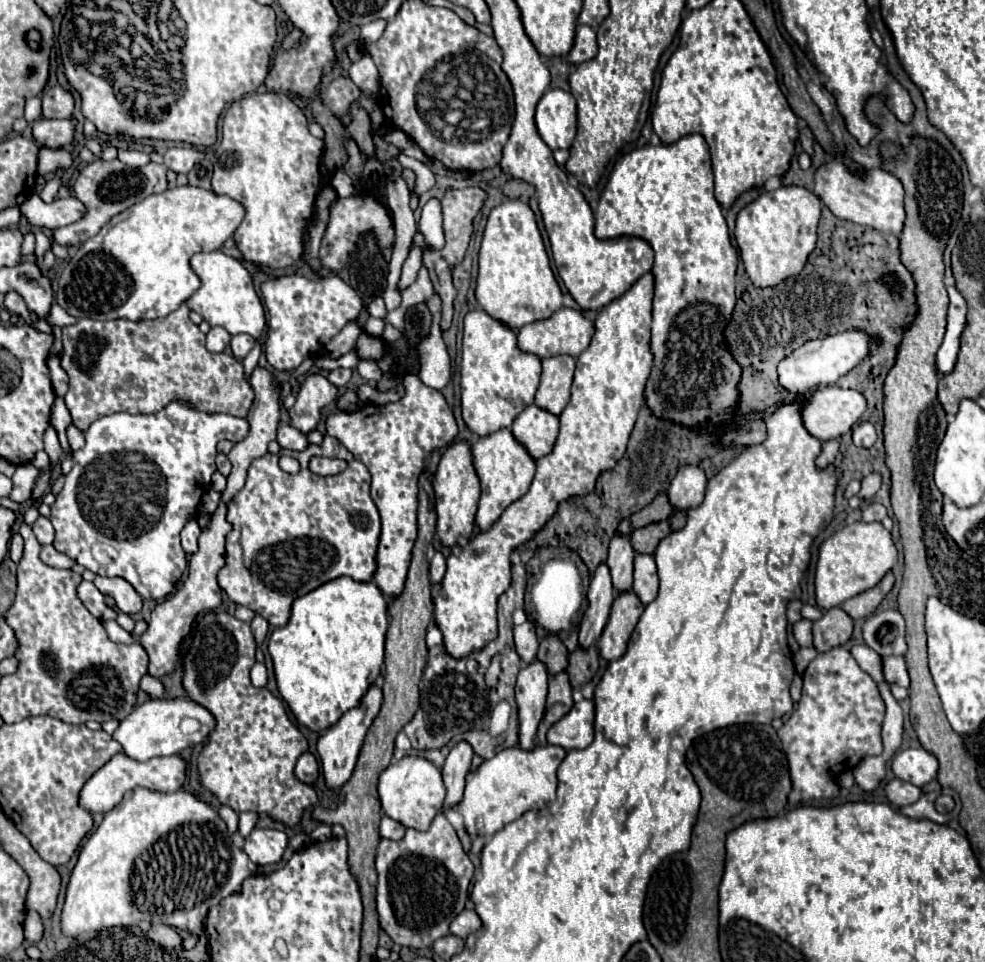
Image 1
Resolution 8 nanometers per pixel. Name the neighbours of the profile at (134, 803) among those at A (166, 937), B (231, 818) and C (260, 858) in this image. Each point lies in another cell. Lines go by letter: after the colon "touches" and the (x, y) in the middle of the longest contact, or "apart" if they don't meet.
A: touches (167, 925)
B: touches (224, 822)
C: touches (250, 858)

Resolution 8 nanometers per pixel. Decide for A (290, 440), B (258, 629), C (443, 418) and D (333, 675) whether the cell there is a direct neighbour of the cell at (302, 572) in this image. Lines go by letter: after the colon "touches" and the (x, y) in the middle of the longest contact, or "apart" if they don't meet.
A: touches (296, 450)
B: touches (264, 618)
C: touches (369, 494)
D: touches (318, 587)

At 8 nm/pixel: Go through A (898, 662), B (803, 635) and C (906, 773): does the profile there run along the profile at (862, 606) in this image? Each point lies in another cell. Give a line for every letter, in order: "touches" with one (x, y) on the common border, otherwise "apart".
A: apart
B: apart
C: apart

